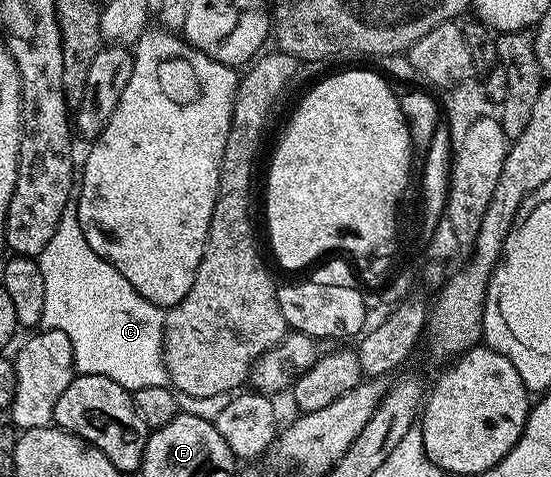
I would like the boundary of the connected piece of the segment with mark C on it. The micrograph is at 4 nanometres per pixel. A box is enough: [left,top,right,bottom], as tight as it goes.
[39,204,169,391]

